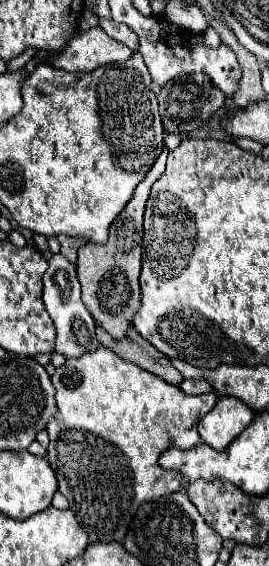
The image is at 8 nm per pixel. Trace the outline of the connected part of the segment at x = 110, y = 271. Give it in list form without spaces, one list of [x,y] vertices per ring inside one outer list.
[[[168,149],[160,153],[144,181],[136,187],[132,199],[126,203],[122,213],[112,221],[110,235],[104,245],[96,243],[84,243],[78,249],[78,279],[82,283],[82,301],[92,313],[92,317],[116,339],[124,337],[136,309],[140,307],[140,241],[142,241],[142,217],[144,217],[144,205],[148,201],[148,193],[152,183],[164,173],[166,167]]]

